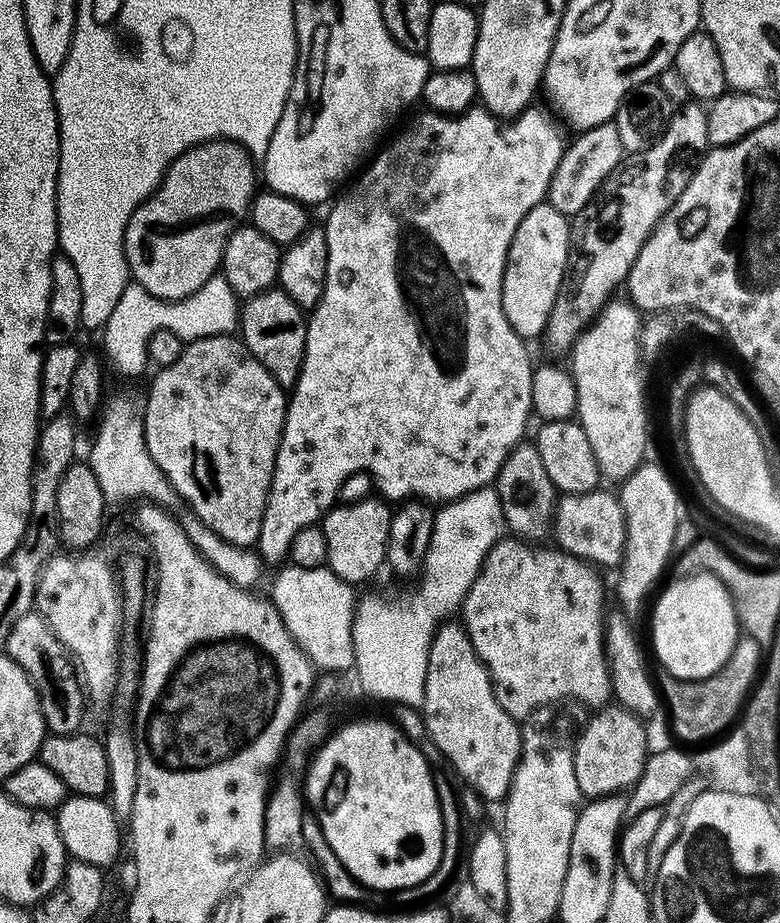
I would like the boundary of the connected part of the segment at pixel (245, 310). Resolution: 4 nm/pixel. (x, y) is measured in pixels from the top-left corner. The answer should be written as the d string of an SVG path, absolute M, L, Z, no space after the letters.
M279 286L267 288L257 296L249 296L243 301L238 321L238 336L266 370L285 390L296 386L300 377L304 351L306 350L306 334L308 321L303 307L293 298L290 292L285 292Z

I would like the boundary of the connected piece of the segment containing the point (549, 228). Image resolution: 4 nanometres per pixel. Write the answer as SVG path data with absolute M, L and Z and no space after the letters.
M547 202L528 211L518 230L514 230L502 274L502 310L521 338L539 337L543 333L570 264L571 247L569 217Z

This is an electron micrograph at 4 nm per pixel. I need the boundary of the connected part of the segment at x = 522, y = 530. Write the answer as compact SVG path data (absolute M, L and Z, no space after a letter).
M535 443L517 444L515 450L502 462L494 487L500 499L507 531L513 537L525 542L544 542L549 539L558 493L550 482L550 474L546 474L542 454L538 454Z

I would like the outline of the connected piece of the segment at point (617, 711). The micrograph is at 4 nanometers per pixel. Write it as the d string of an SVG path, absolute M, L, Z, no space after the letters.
M605 706L591 713L592 717L579 729L574 750L574 774L578 778L580 795L584 798L615 796L631 789L643 774L644 763L650 755L648 732L644 729L645 721L633 712L627 712L619 706Z

